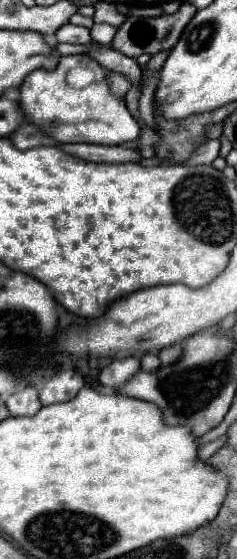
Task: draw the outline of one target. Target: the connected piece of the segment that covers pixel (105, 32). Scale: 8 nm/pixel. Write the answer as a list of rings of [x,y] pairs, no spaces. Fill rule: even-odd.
[[[94,24],[92,30],[90,30],[90,34],[92,34],[94,42],[100,42],[100,44],[108,46],[112,42],[114,34],[116,34],[116,28],[110,26],[110,24]]]

